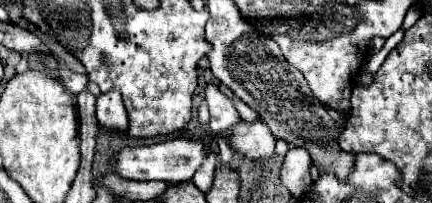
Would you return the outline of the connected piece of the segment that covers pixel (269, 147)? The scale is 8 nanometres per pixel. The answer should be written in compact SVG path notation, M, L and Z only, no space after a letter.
M242 122L228 132L232 148L248 158L270 158L274 154L276 138L262 122Z

